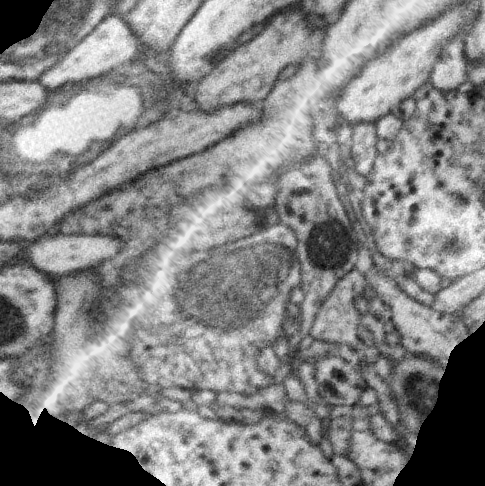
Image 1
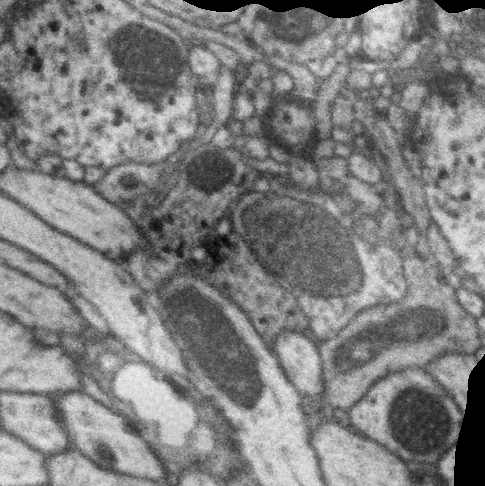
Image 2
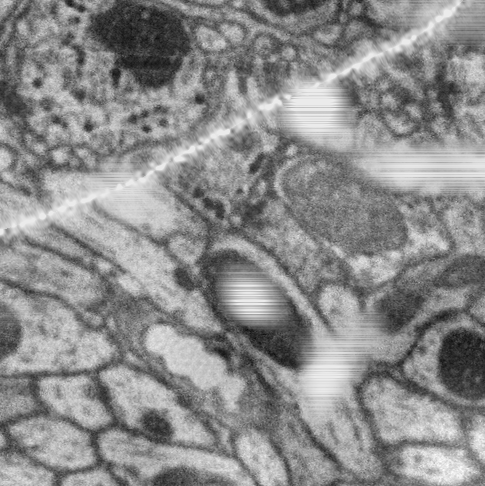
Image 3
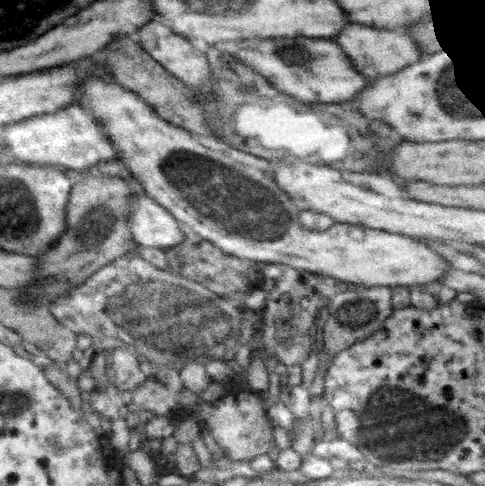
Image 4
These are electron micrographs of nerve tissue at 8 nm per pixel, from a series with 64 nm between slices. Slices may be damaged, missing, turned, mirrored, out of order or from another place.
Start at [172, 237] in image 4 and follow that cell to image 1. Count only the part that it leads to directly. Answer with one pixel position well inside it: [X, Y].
[58, 254]

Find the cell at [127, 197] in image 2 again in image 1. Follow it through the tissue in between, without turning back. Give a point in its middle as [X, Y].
[364, 137]

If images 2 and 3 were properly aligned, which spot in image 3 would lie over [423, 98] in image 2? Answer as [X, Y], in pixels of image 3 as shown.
[447, 45]

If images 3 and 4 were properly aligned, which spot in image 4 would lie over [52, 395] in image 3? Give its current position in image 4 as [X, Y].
[391, 47]

